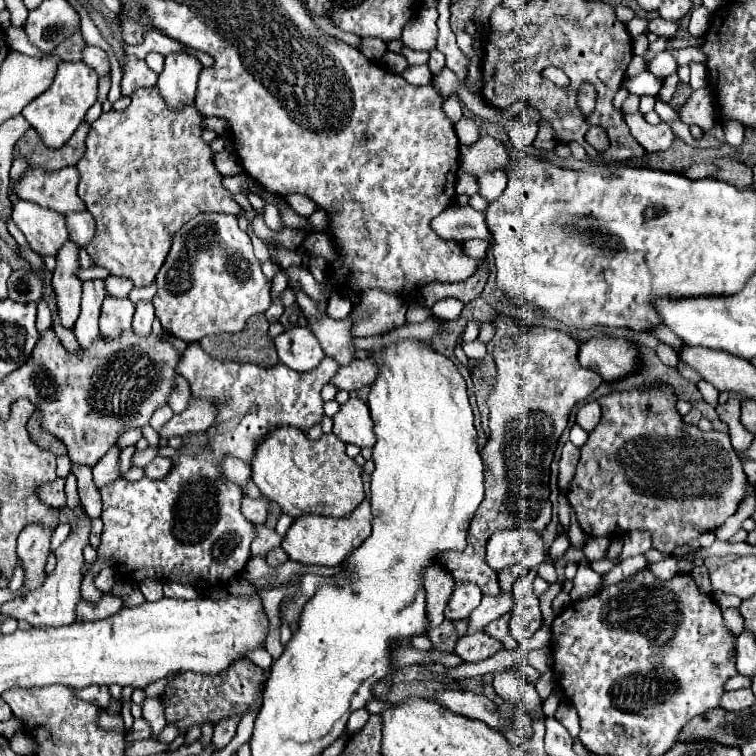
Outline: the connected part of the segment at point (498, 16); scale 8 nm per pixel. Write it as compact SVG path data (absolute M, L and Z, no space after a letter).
M502 5L496 7L494 15L490 17L490 25L494 27L494 35L496 33L508 33L514 29L514 13L502 9Z

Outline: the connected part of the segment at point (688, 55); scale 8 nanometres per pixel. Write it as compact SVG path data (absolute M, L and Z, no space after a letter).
M680 49L680 51L670 51L670 53L676 57L678 65L686 65L690 61L696 61L706 67L706 55L702 55L698 49Z

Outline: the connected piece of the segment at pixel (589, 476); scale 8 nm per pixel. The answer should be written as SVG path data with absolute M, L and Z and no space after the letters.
M640 387L606 395L598 399L598 403L602 407L602 421L580 447L580 461L568 491L578 525L588 537L620 537L632 531L648 531L652 533L654 549L674 553L702 533L718 529L736 513L746 489L746 473L728 433L706 433L698 427L684 425L670 389Z

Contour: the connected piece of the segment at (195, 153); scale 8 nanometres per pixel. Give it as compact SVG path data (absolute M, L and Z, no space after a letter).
M142 87L142 89L136 89L132 93L132 105L124 111L108 111L108 113L102 113L90 127L90 133L86 137L86 153L84 157L78 161L76 169L80 171L80 183L78 183L78 195L80 199L86 203L86 209L94 215L96 219L96 235L94 235L94 241L90 241L90 245L86 245L86 251L90 255L90 259L94 261L94 265L98 267L104 267L108 269L112 275L118 275L118 277L126 277L134 283L134 287L146 287L146 285L152 285L158 269L162 267L162 263L166 261L166 253L170 251L170 237L190 219L190 217L196 217L198 213L208 213L208 211L218 211L218 213L230 213L230 215L238 215L240 213L240 205L232 199L232 193L226 191L222 187L222 175L216 171L214 167L214 161L212 161L212 149L208 143L202 141L202 115L194 109L194 105L188 105L186 109L174 113L168 109L166 101L162 101L162 95L158 93L158 87Z

